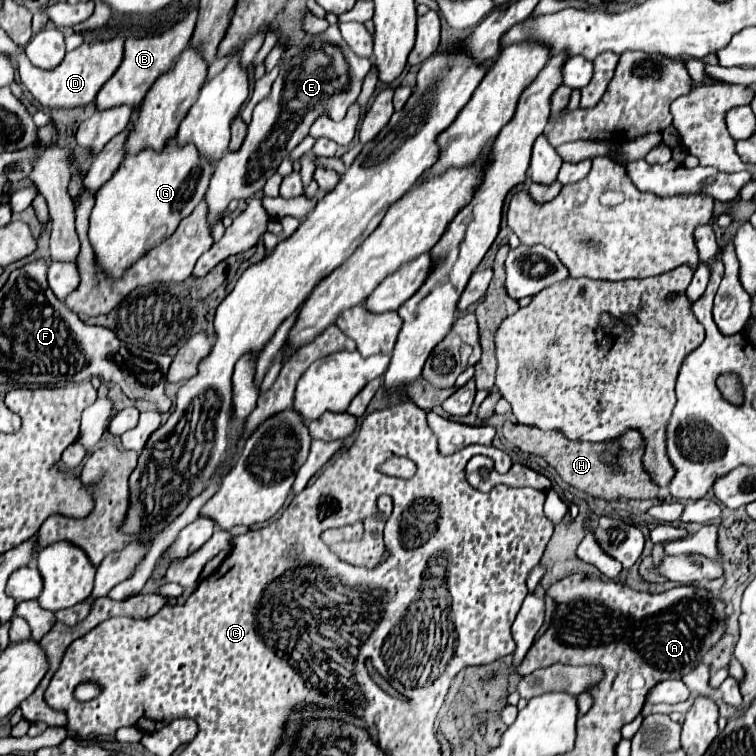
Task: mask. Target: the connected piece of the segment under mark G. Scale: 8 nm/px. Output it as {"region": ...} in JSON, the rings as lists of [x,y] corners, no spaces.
{"region":[[[168,140],[162,152],[142,150],[140,154],[126,158],[116,174],[96,192],[96,202],[90,214],[88,238],[96,256],[96,268],[110,278],[120,278],[124,272],[148,250],[166,240],[182,218],[202,202],[214,162],[198,158],[196,146],[178,146],[176,140]]]}

